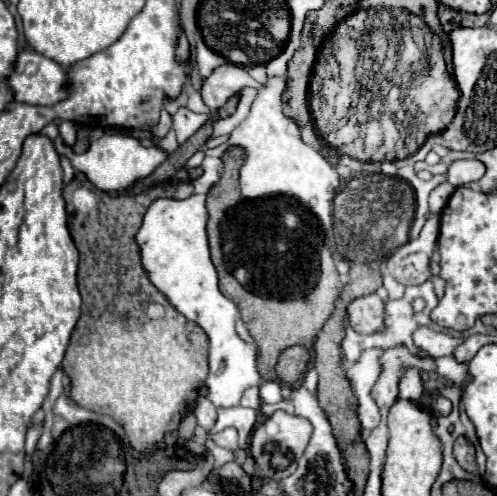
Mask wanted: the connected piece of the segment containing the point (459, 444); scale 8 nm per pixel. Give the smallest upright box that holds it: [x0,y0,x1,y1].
[454,437,476,473]

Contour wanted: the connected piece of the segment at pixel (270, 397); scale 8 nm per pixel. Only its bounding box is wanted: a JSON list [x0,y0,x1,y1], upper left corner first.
[260,381,282,403]

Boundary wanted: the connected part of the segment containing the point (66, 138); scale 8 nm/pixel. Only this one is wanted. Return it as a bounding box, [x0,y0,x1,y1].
[60,121,76,147]

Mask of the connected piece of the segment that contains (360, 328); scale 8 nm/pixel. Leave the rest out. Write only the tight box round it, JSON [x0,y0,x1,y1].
[348,295,386,335]

